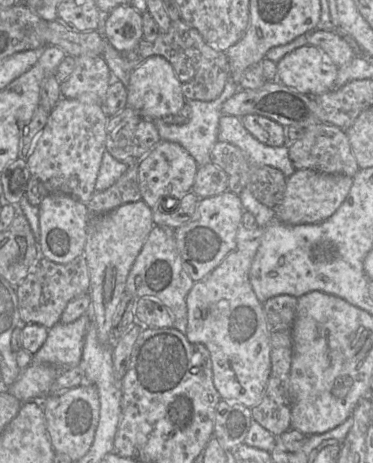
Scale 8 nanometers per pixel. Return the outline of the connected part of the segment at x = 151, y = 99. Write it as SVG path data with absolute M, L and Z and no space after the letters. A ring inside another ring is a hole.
M151 56L130 74L127 86L127 106L133 108L142 119L162 119L179 114L186 104L179 80L172 65L162 56Z

